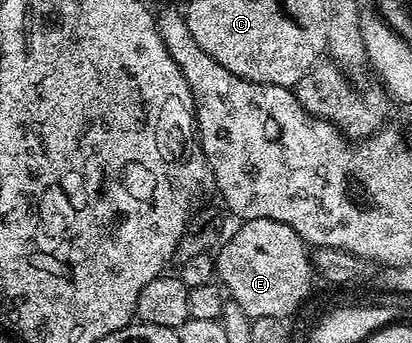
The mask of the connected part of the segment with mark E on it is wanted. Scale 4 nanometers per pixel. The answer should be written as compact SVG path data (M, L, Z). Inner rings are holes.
M246 219L239 226L215 252L215 278L222 284L227 298L231 302L233 299L248 314L249 320L260 317L287 320L288 315L294 314L307 301L312 291L314 268L309 244L282 221Z

